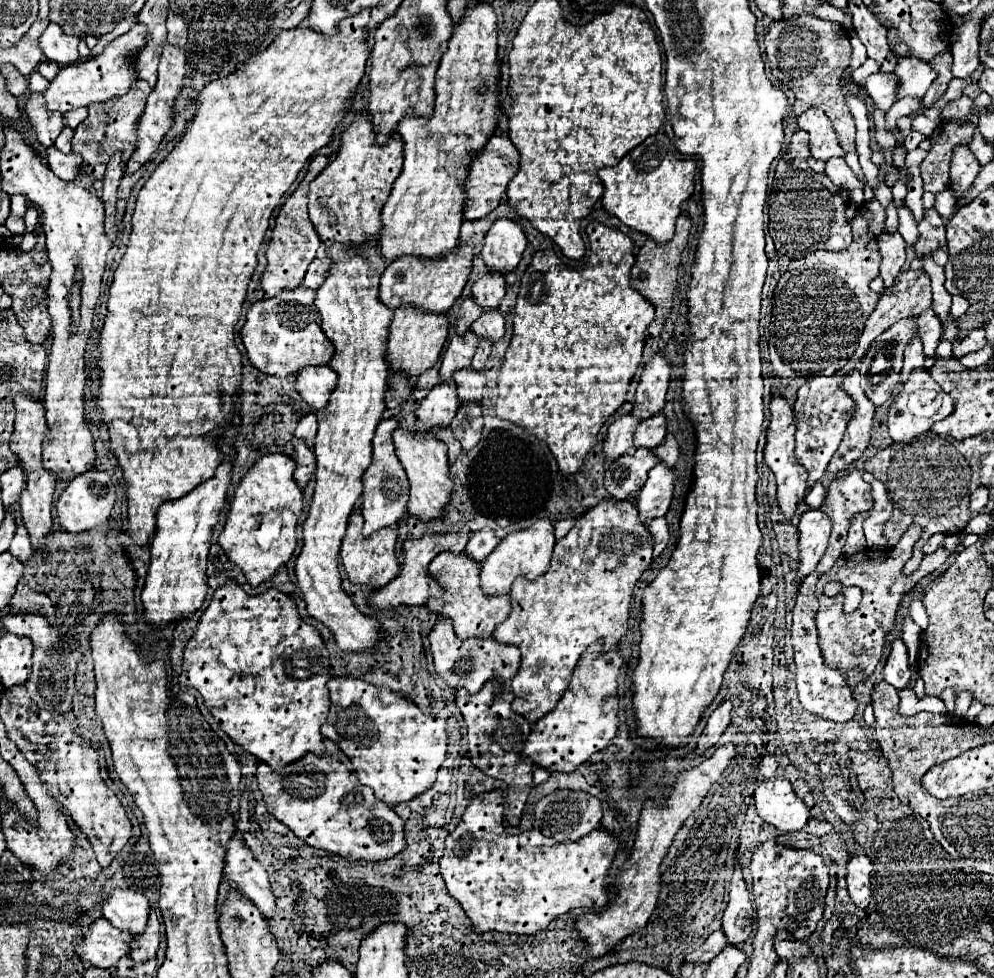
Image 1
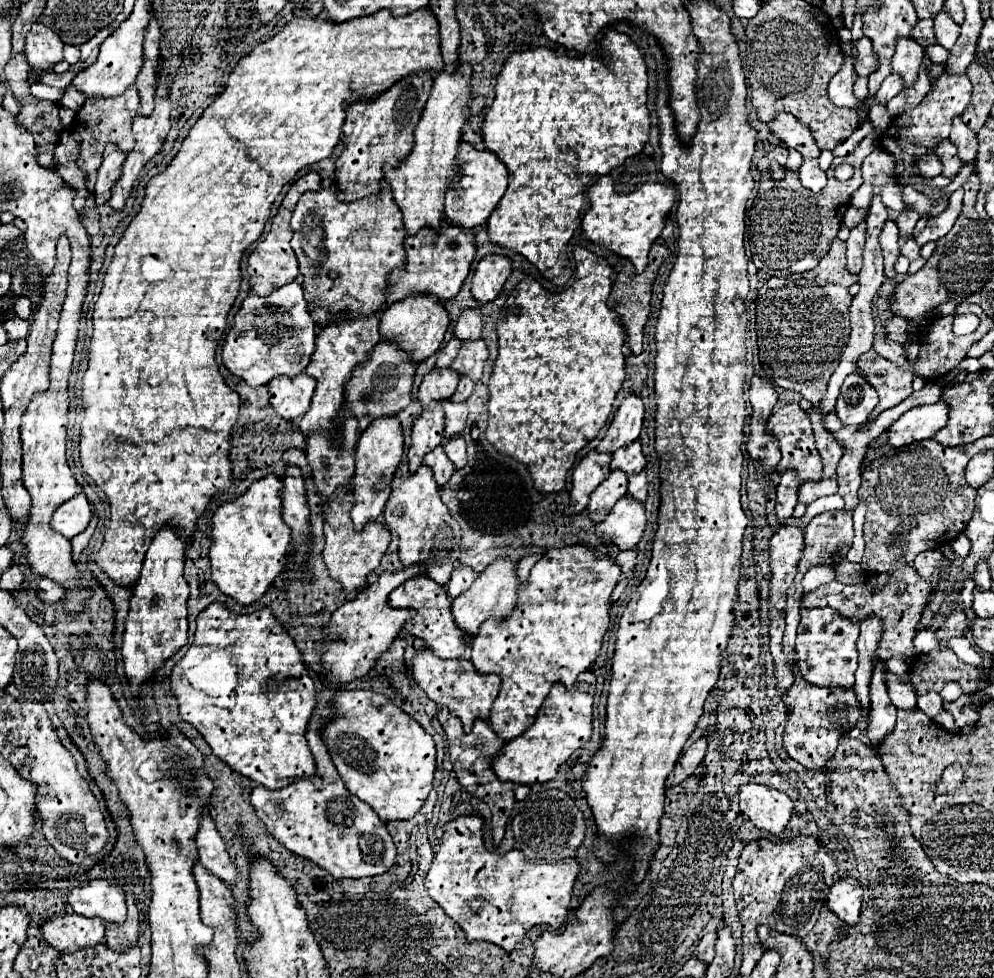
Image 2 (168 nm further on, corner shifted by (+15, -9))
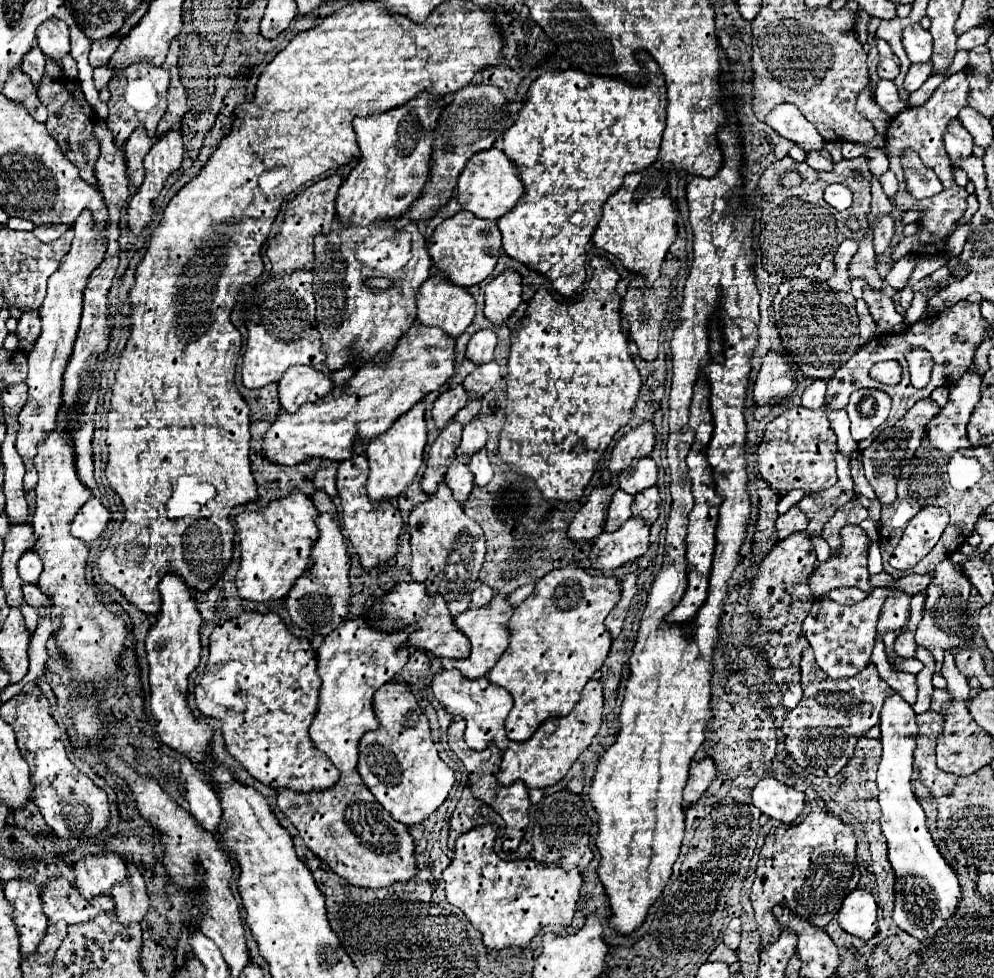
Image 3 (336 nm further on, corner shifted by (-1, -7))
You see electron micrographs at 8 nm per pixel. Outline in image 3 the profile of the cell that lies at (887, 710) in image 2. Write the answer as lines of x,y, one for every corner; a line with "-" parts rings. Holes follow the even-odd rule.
892,694
888,700
884,700
884,708
880,712
880,730
880,740
884,746
878,766
878,800
882,806
880,824
888,840
888,860
896,872
896,906
892,918
898,928
924,942
934,936
936,930
944,926
944,920
956,910
960,900
960,884
954,870
934,844
926,826
926,814
912,792
912,752
916,748
914,740
918,726
914,722
912,706
902,696

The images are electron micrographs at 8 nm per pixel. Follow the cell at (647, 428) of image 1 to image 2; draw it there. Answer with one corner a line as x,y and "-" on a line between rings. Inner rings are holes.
640,442
622,446
612,454
612,462
610,462
610,470
622,470
626,474
638,474
644,470
644,466
646,466
646,460
644,460

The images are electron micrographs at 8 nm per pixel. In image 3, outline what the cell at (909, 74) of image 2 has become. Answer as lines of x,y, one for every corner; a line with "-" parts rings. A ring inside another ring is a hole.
912,24
912,26
904,28
902,44
904,44
904,50
906,50
910,62
930,62
932,36
920,24

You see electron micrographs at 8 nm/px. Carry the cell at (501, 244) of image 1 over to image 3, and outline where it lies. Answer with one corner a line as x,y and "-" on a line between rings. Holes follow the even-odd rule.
506,268
502,274
498,274
492,282
486,284
484,288
486,318
490,318
494,324
502,324
518,308
518,304
522,302
520,282
522,276
516,270

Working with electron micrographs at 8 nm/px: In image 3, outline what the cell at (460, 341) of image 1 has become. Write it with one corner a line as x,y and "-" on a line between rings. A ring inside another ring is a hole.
462,384
450,388
448,392
442,392
432,408
432,418
436,426
442,430
456,416
456,412
466,406
466,402
468,402
468,392
466,388
462,388

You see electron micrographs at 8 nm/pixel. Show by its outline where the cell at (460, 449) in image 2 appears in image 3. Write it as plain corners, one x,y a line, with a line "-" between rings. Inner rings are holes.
484,448
470,458
468,466
470,466
470,470
474,474
474,482
478,486
486,486
492,480
492,466
490,466
490,460
488,460

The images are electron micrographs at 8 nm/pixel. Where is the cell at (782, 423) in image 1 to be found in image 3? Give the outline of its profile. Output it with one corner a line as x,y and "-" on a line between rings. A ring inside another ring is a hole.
768,352
764,356
762,368
758,372
758,378
754,382
754,400
756,404
768,404
790,398
796,390
796,374
788,360
778,356
776,352

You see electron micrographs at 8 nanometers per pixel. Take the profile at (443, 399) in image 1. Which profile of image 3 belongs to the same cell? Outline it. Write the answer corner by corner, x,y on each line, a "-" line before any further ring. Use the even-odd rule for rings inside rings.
450,420
448,426
436,438
436,442
430,446
428,458
426,458
426,472
420,482
420,488
426,494
434,494
438,482
442,482
448,462
452,462
452,458
456,456
454,452
456,452
456,446
460,444
460,436
462,436
462,424
456,420

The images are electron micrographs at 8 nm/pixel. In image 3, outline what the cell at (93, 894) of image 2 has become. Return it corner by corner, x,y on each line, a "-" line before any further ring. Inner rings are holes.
112,852
78,860
74,864
74,872
76,888
88,902
92,902
100,894
110,894
114,884
128,880
126,862

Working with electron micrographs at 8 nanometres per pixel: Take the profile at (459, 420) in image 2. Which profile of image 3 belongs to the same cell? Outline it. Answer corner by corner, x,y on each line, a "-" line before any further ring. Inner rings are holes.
474,418
470,420
466,426
464,426
464,432
462,432
462,442
460,446
456,448
456,458
464,464
468,464
470,456
474,452
478,452
480,448
484,448
486,444
486,426
480,418

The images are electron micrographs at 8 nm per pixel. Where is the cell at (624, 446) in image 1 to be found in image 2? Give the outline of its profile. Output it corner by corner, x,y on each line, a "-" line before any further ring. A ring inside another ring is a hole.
592,450
574,468
574,480
570,490
570,506
574,514
580,514
588,506
592,490
610,476
610,462
612,454
600,454

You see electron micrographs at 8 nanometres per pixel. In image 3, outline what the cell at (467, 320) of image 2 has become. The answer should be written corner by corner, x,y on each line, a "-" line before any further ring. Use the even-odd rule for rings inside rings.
482,328
478,330
470,342
468,342
468,350
466,350
466,358
482,364
482,362
490,362
492,360
492,352
496,348
496,332
494,328

